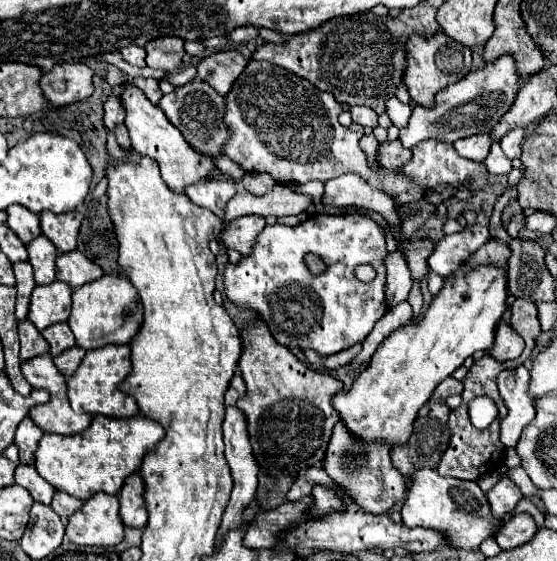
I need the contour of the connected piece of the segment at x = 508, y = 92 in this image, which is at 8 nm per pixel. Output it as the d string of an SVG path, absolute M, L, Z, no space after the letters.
M504 54L502 58L498 58L498 62L488 62L484 68L476 68L456 84L444 88L436 96L432 108L415 105L408 126L400 130L400 142L404 148L412 148L426 138L456 142L460 138L490 132L496 126L498 118L502 118L506 110L510 110L518 94L518 88L520 88L518 66L514 66L514 58L510 58L510 54Z

